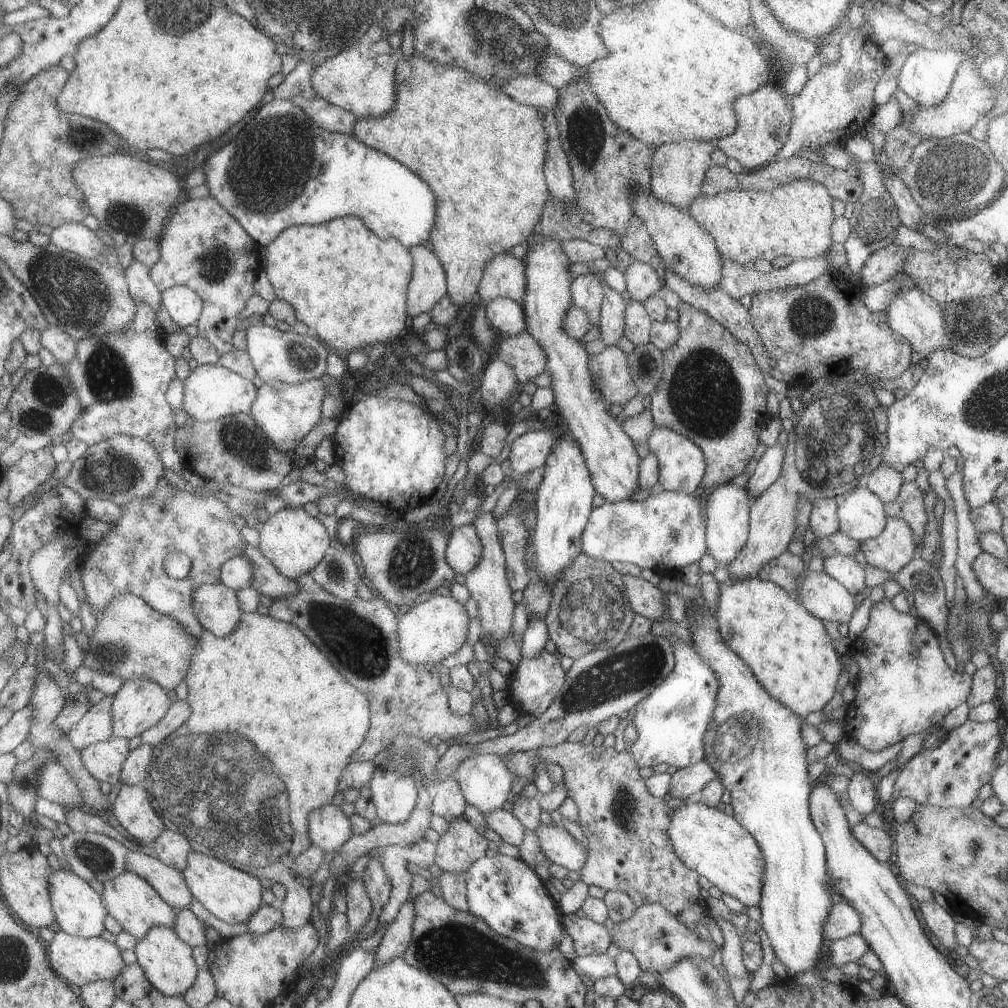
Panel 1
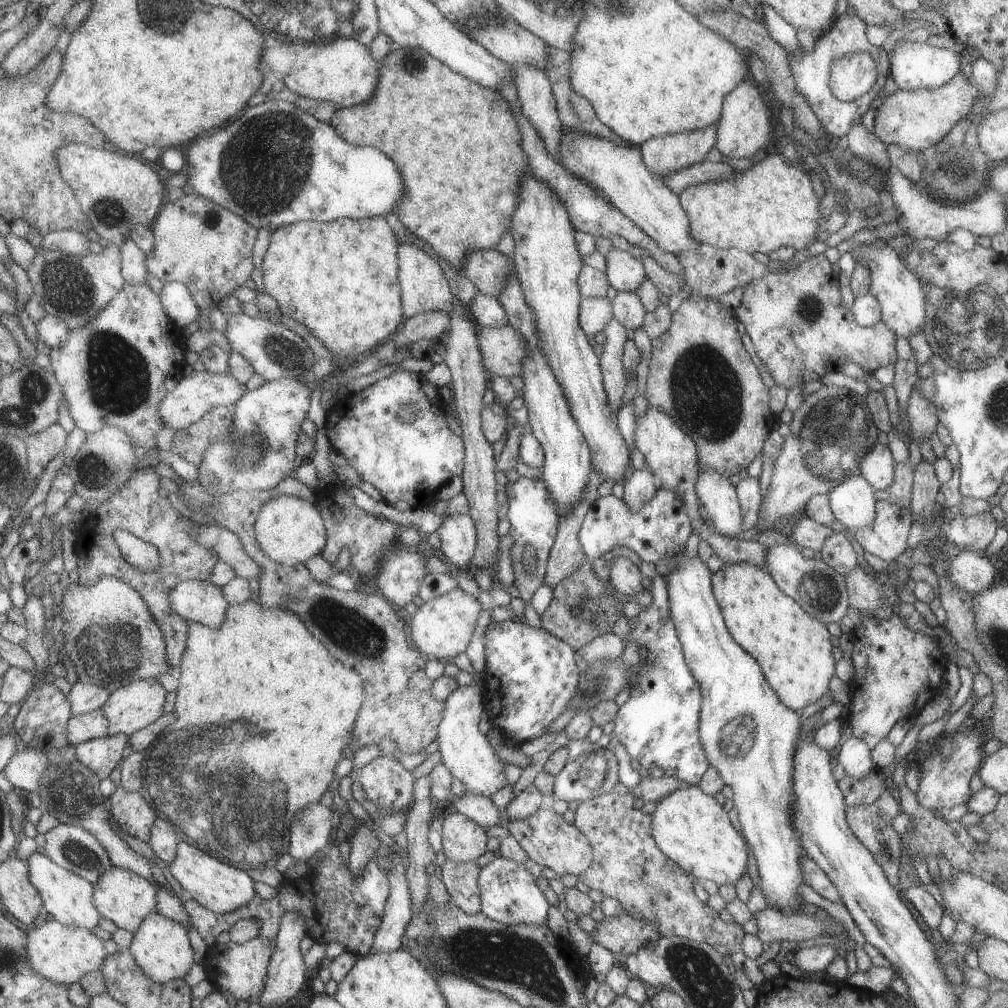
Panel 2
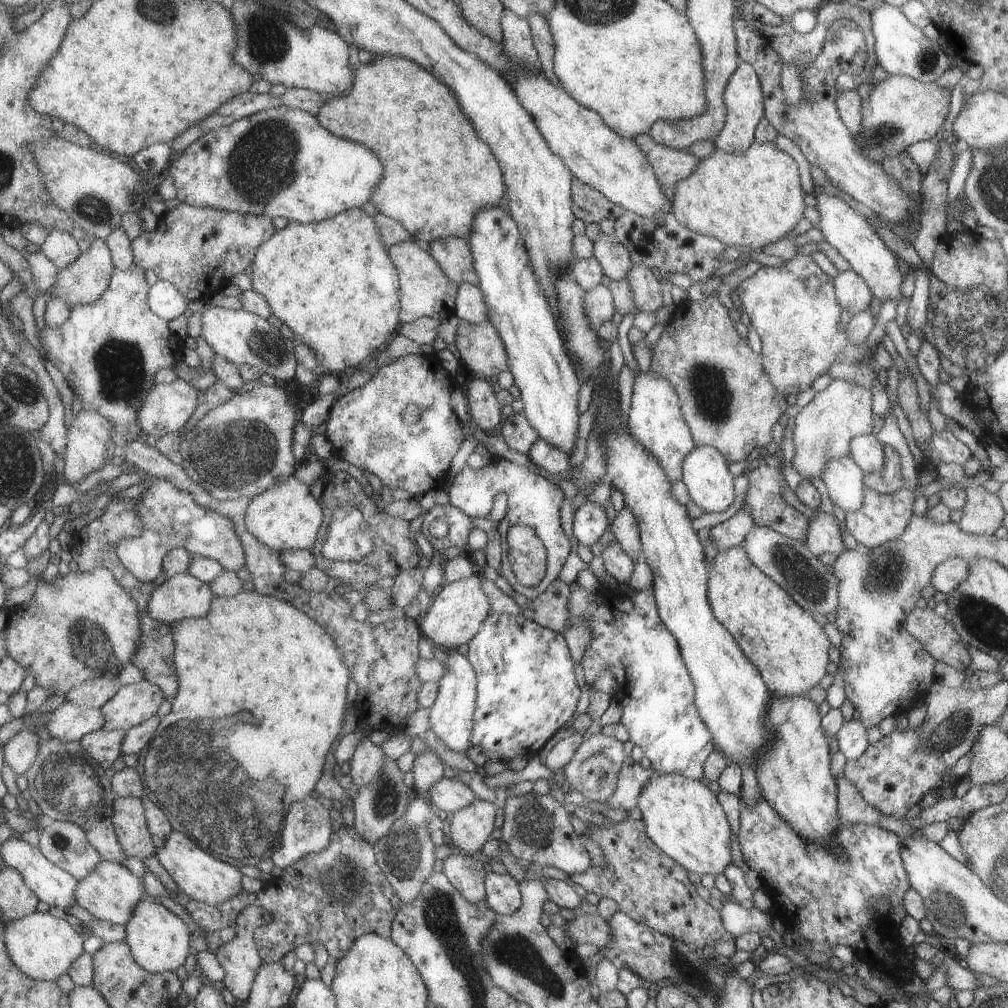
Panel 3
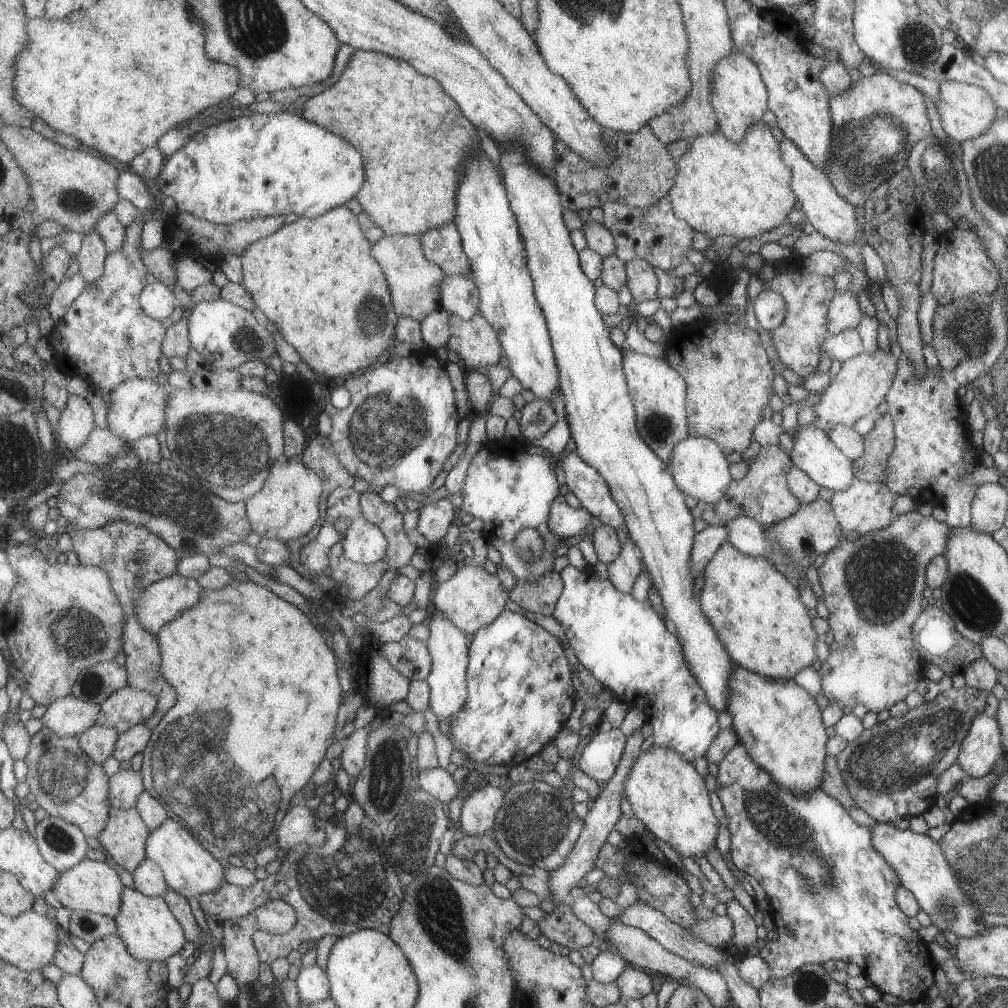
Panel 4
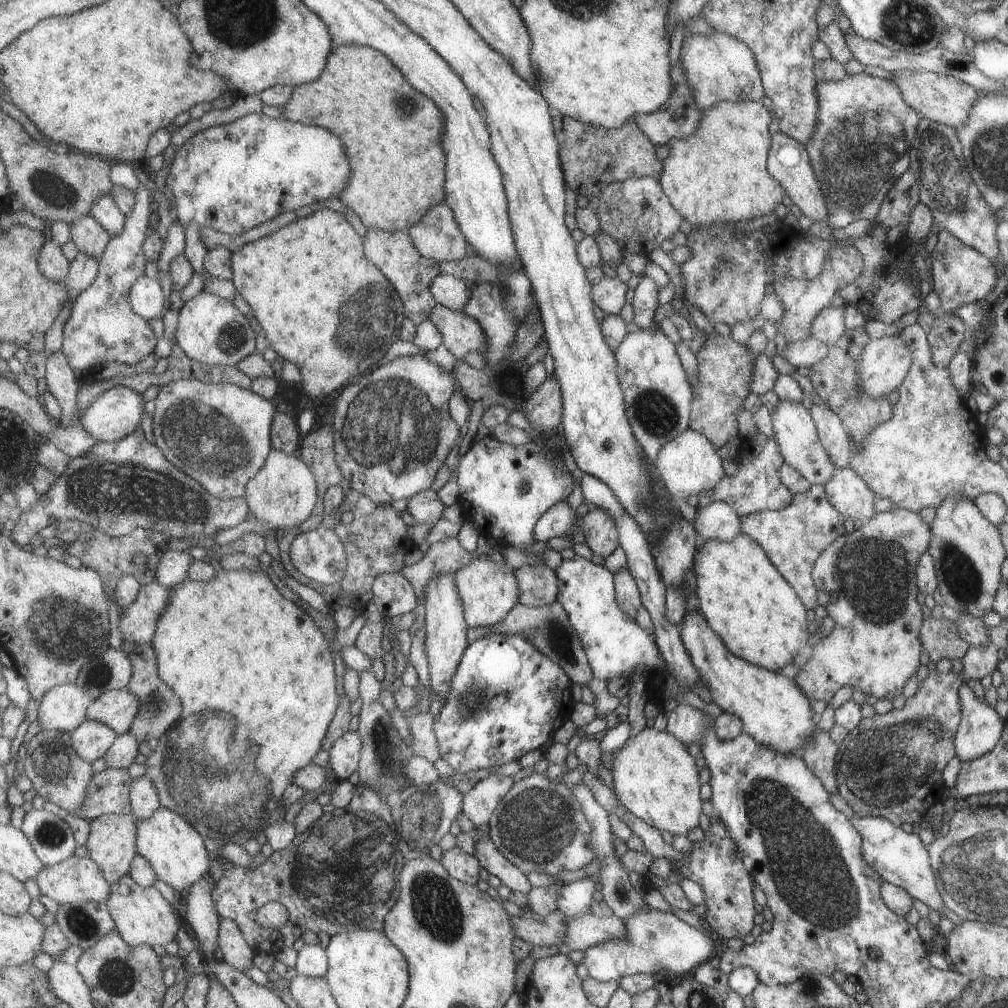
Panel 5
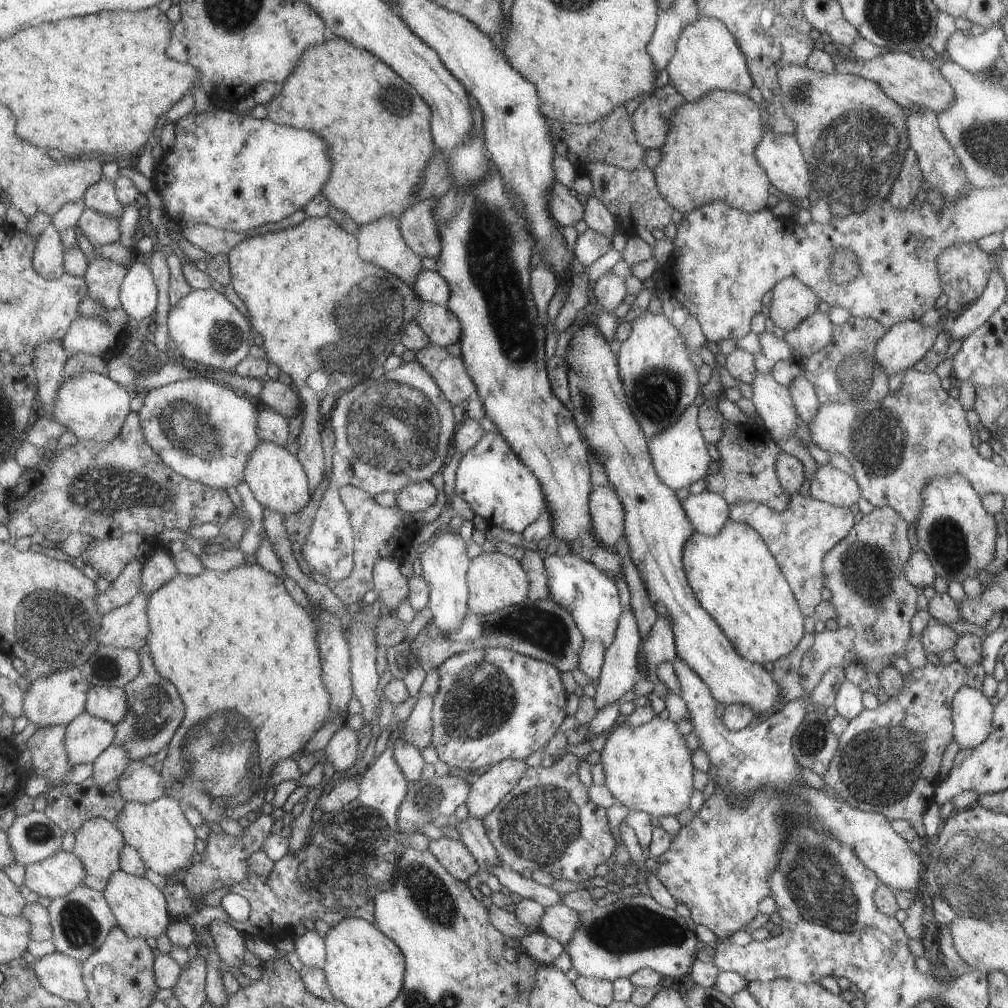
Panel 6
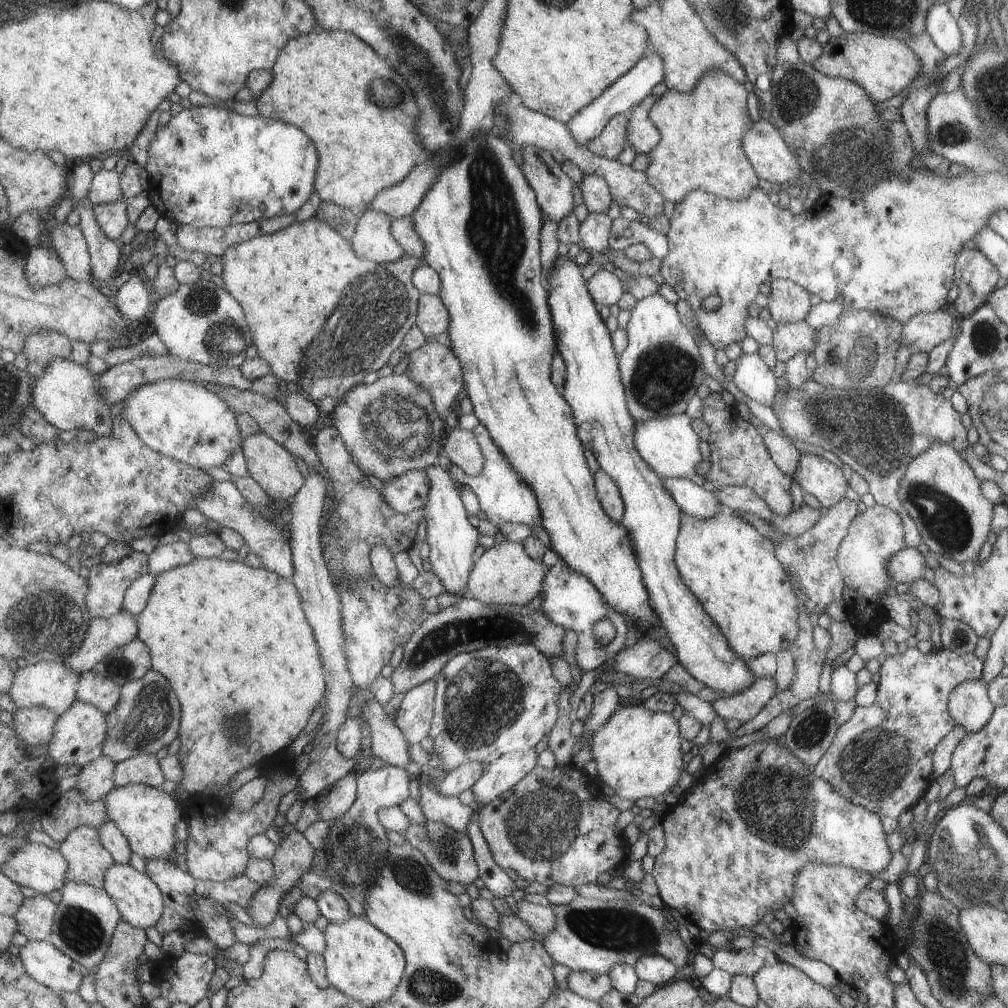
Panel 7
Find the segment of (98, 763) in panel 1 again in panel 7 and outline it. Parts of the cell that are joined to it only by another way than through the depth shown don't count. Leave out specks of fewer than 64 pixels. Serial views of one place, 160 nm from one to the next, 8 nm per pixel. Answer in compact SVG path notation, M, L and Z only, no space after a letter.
M79 699L75 700L75 704L57 720L53 742L48 746L49 755L55 764L67 766L67 769L72 766L80 766L84 769L85 766L100 758L109 736L107 715L93 704L85 703Z

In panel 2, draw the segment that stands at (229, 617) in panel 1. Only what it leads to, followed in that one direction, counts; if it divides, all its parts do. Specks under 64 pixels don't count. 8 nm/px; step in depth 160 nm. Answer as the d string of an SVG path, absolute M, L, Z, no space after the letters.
M184 580L169 595L172 609L185 620L219 628L231 606L223 589L209 580Z

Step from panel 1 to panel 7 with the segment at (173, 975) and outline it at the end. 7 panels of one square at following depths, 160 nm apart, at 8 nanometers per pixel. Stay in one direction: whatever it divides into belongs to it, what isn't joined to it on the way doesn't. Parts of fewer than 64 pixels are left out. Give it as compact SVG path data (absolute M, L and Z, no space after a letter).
M115 864L106 874L106 884L104 890L113 896L113 900L117 902L117 908L121 912L122 919L129 922L133 928L145 928L149 926L156 927L164 916L165 896L160 886L152 880L147 873L135 870L129 864Z

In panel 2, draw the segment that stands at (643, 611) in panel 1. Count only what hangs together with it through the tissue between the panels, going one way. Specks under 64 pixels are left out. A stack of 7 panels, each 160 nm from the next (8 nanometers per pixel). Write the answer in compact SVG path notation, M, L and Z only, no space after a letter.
M617 557L610 560L610 571L608 580L612 586L623 596L633 596L641 588L642 574L637 569L637 565L631 563L626 557Z

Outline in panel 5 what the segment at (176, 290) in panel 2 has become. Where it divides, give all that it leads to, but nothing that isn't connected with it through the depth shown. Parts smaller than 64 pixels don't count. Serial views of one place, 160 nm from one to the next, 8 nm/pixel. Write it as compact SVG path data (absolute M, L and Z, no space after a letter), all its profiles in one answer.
M141 276L130 292L133 310L147 320L158 318L161 312L166 310L165 299L170 300L168 292L161 281L149 276Z

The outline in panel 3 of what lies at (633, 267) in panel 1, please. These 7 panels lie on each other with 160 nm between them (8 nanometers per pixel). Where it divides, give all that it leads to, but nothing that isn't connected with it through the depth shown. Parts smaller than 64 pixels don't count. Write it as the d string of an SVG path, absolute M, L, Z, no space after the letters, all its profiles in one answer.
M599 231L592 240L592 251L603 274L610 280L625 279L633 266L627 250L613 235Z

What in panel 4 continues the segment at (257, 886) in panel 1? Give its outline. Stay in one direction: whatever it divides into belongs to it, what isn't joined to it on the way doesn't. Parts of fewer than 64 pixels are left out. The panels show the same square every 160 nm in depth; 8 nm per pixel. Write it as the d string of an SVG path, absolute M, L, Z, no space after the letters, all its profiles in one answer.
M169 818L163 824L157 827L156 831L151 831L147 843L147 857L152 858L163 869L166 881L171 889L187 898L200 897L202 894L213 892L218 889L225 880L224 874L227 876L227 860L219 860L213 852L209 851L185 828L178 820Z

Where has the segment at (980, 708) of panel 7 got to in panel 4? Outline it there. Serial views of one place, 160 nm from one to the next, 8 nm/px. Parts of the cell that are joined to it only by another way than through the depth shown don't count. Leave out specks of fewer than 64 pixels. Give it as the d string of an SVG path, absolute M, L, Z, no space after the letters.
M981 713L972 718L956 758L966 778L979 778L992 771L997 758L1005 754L1000 738L1001 731L995 717Z

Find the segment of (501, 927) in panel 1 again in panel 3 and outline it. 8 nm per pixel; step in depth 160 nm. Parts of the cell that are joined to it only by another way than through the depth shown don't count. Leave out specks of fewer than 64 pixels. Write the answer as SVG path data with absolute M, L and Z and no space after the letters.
M494 872L487 874L484 884L487 894L484 899L493 908L495 914L510 915L522 903L521 884L509 873L499 875Z

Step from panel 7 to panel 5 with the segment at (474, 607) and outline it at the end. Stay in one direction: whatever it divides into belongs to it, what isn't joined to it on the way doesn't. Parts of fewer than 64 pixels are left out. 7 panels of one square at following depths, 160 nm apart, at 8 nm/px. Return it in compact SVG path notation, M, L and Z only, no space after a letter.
M556 600L551 602L551 604L540 607L530 607L517 602L512 610L494 625L490 627L468 627L467 641L473 643L489 633L501 633L505 636L511 636L513 633L522 633L522 636L526 636L528 641L540 653L549 657L549 660L556 661L564 669L569 680L573 681L573 684L585 685L593 677L584 648L580 643L580 636L572 627L562 604L559 604Z

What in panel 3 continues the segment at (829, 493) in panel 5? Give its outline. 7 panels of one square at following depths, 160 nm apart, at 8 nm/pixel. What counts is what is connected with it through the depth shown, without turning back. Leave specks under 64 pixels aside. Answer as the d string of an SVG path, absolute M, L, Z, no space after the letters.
M863 487L863 500L861 506L854 511L843 514L842 526L853 536L856 542L860 542L867 548L878 547L885 541L894 541L903 531L911 519L911 504L913 492L901 488L894 490L891 494L878 493L873 489Z

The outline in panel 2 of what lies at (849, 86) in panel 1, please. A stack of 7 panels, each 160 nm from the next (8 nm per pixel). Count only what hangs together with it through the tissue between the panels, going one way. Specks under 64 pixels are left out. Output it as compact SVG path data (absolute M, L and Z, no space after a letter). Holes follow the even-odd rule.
M840 15L833 20L832 25L821 34L814 35L813 49L805 51L798 42L800 51L798 54L788 53L788 68L794 80L794 89L797 94L805 97L809 108L813 111L815 118L820 122L822 130L831 135L831 137L843 138L851 123L861 123L861 115L869 108L875 106L877 100L881 97L881 90L888 72L888 54L882 47L873 45L869 48L869 43L865 38L865 24L857 15ZM857 51L868 51L873 57L877 57L875 62L877 74L874 83L867 92L855 97L851 101L838 101L829 91L827 80L830 62Z

